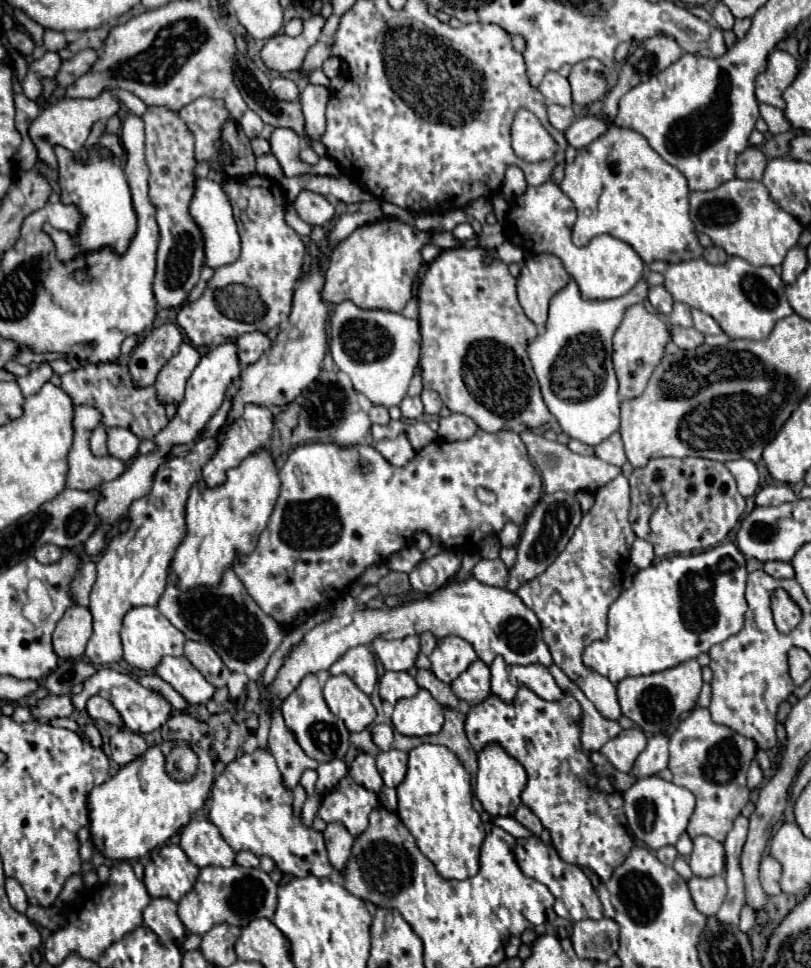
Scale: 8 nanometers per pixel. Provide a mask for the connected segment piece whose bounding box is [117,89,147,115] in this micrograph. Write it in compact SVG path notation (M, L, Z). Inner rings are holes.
M119 89L117 97L119 97L121 103L125 103L125 105L131 109L131 113L135 113L135 115L143 115L145 109L147 109L147 105L145 105L139 97L135 97L133 93L129 93L129 91L125 91L125 89Z

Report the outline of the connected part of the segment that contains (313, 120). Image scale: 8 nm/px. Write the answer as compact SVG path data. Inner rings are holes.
M309 85L305 89L303 115L305 115L305 137L311 141L319 141L321 133L325 133L325 107L329 101L329 89L315 89ZM321 91L321 93L319 93Z

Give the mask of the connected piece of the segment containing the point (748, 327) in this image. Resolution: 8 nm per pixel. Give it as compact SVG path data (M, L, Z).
M703 257L671 263L663 275L663 285L677 303L709 313L731 339L767 339L775 323L793 313L773 267L753 267L741 257L731 257L727 265L711 265Z

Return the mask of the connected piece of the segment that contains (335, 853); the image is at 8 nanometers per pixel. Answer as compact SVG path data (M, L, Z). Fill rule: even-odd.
M329 823L327 829L323 831L323 837L325 837L327 855L329 855L331 865L335 867L337 873L343 873L355 839L347 833L347 829L341 823Z

